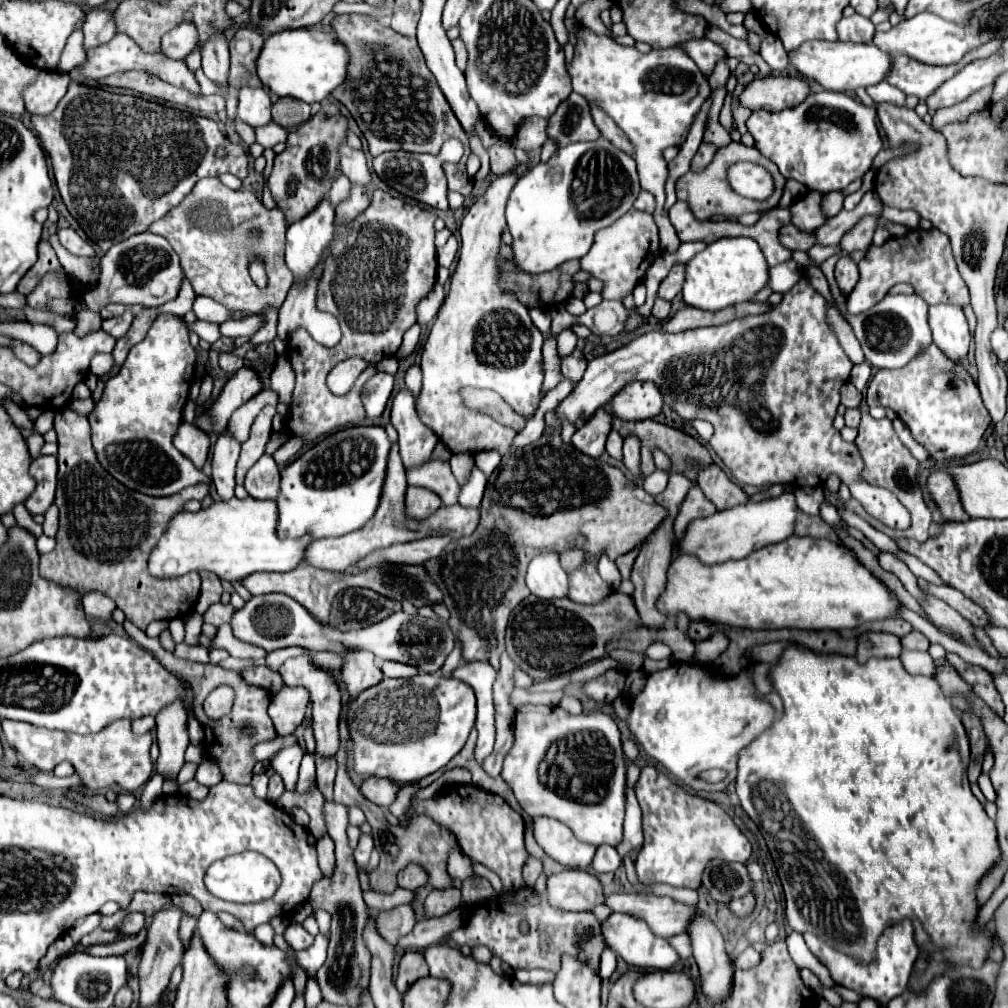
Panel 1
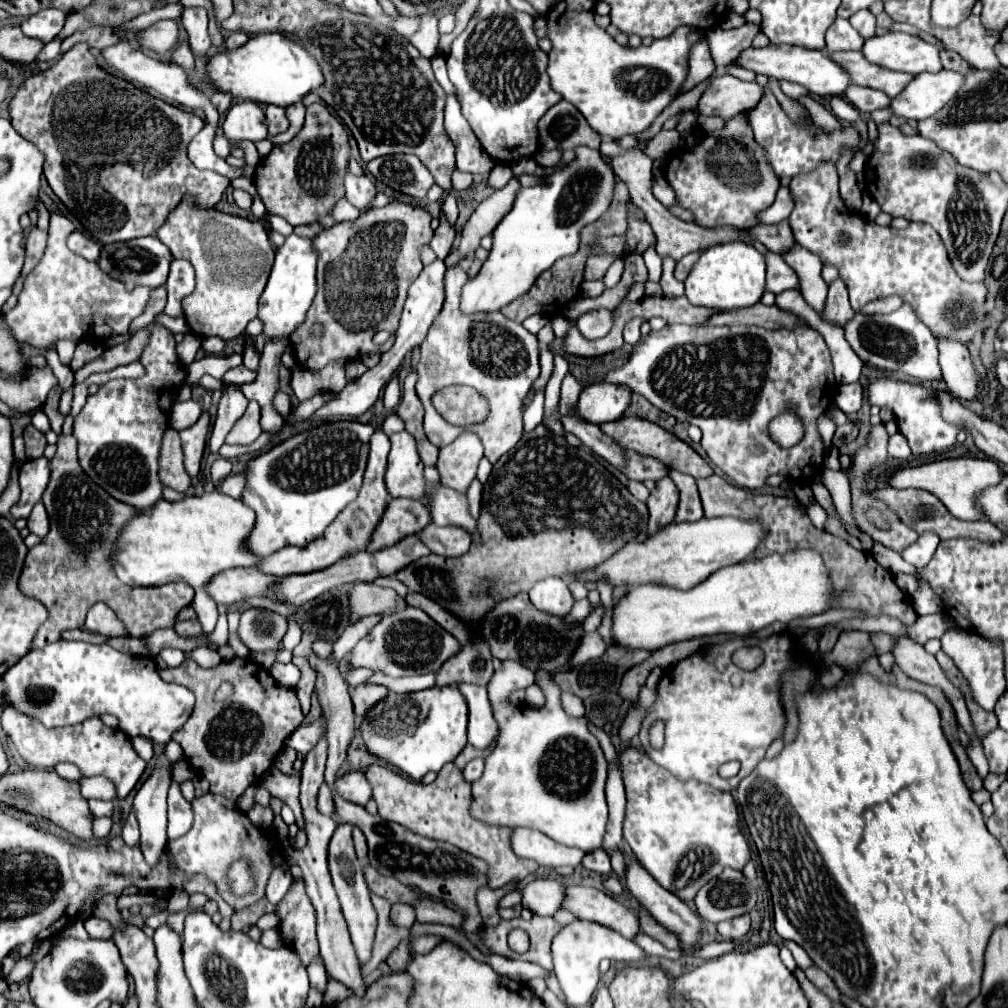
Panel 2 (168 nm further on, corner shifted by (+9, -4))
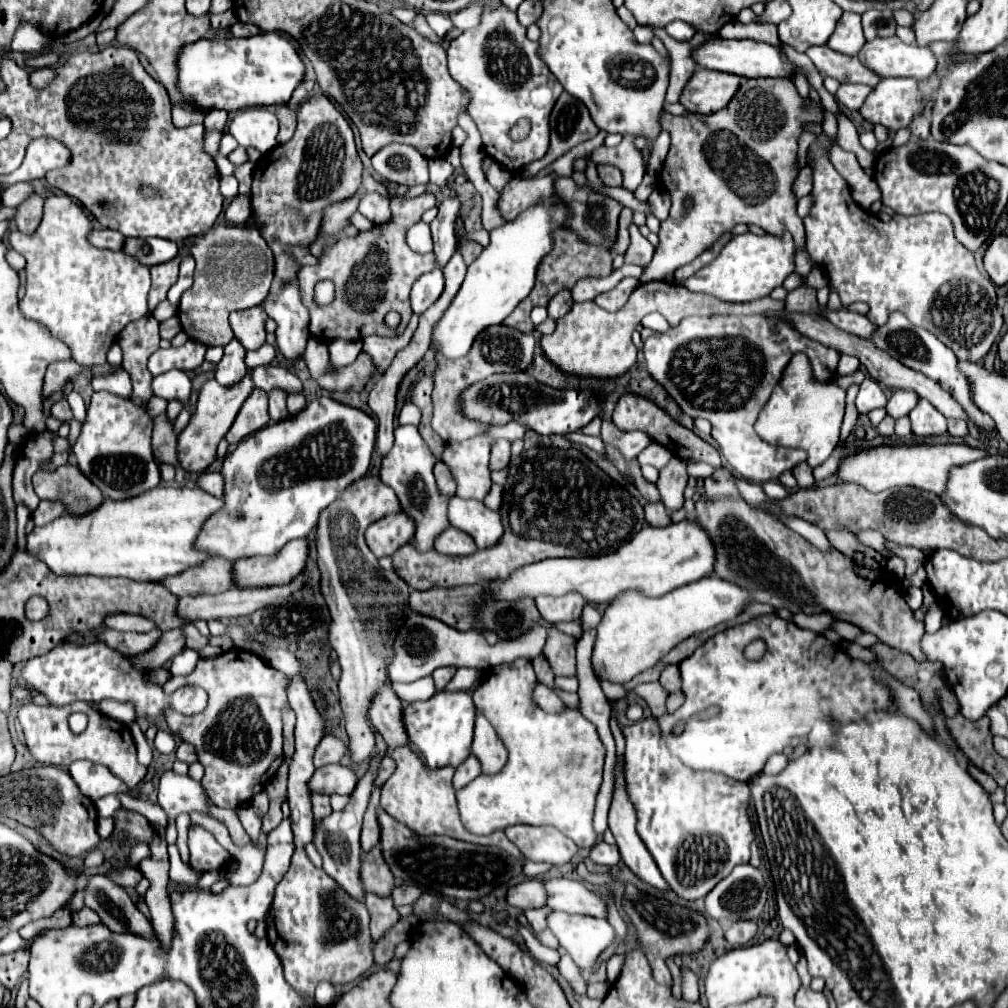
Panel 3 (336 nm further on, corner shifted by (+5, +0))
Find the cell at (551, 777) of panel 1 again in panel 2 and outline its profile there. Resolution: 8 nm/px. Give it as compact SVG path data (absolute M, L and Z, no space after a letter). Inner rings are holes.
M507 660L503 668L495 672L491 682L487 684L489 700L495 712L495 720L499 724L499 742L491 756L485 758L483 776L473 782L473 804L471 814L477 820L497 824L497 826L529 826L541 830L549 838L557 840L565 846L575 846L583 852L593 852L601 846L605 828L607 828L607 802L605 802L605 782L607 782L607 760L597 738L591 734L587 726L587 718L567 716L561 703L561 690L547 672L535 673L530 668L521 666L519 662ZM537 682L537 686L545 692L545 705L539 710L529 706L513 706L507 696L511 692L526 689Z

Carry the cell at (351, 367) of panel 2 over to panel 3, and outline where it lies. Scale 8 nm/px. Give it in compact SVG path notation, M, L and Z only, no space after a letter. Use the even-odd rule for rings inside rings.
M309 338L303 360L307 362L307 368L311 376L317 380L317 384L329 392L333 390L361 392L363 388L367 388L369 380L377 372L371 356L365 352L361 352L353 364L343 368L333 368L327 358L327 344L315 338Z

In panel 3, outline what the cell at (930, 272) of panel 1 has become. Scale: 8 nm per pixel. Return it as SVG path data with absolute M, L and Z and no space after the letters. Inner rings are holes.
M819 134L817 142L811 146L811 154L815 204L809 216L803 218L807 252L817 266L823 270L827 268L829 284L837 290L843 306L865 302L869 306L867 318L877 326L883 326L891 312L903 312L915 326L927 328L945 346L949 346L959 360L981 364L983 356L991 350L999 336L1003 322L993 322L993 314L989 314L997 302L993 282L977 270L973 254L957 242L951 220L939 212L929 212L917 216L895 216L889 222L883 222L853 200L849 184L829 160L829 138L825 134Z

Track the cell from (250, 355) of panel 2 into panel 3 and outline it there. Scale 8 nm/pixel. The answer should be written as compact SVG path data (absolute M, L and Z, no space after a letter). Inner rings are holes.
M263 306L237 310L237 312L231 312L229 316L235 338L247 350L257 350L265 344L265 320L267 320L267 314L263 312Z

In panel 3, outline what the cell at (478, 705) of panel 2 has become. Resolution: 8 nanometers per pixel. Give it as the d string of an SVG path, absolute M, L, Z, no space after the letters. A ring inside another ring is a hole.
M477 714L475 722L475 738L473 738L473 754L481 762L483 774L495 774L507 762L507 750L499 740L493 726L487 722L483 714Z

